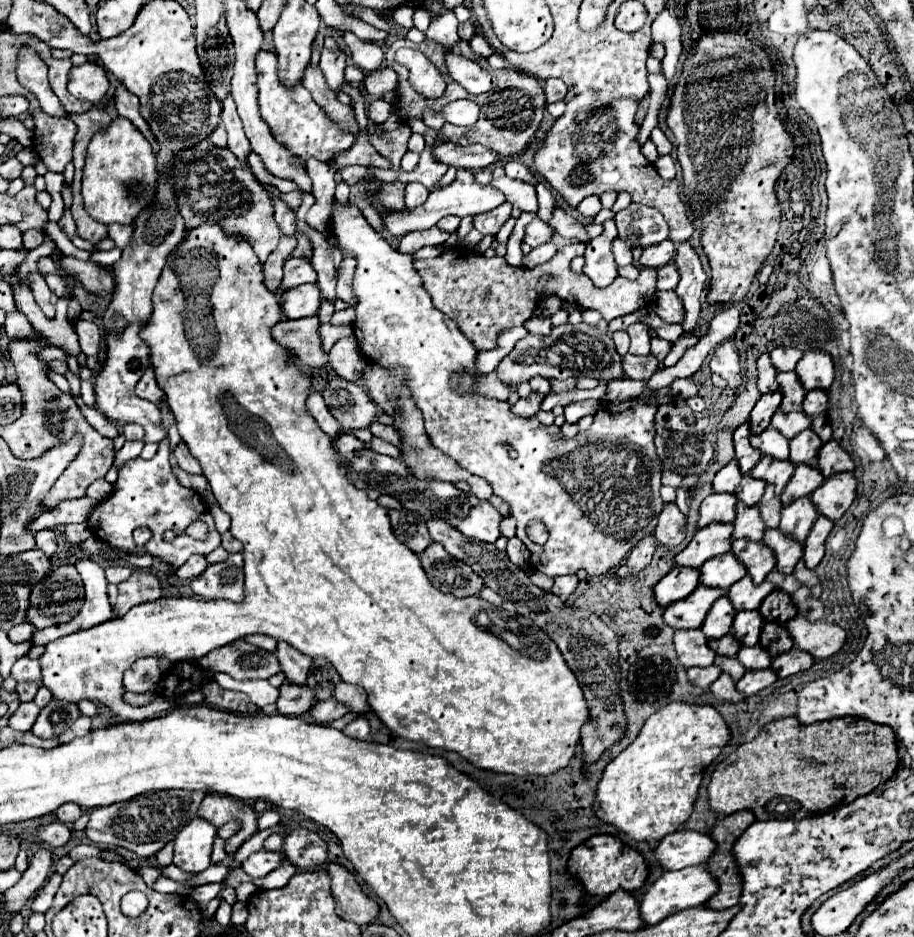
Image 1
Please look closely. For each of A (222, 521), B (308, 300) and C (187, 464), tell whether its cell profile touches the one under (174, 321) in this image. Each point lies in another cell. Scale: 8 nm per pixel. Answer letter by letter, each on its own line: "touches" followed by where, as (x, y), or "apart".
A: touches (226, 513)
B: touches (280, 303)
C: touches (193, 456)

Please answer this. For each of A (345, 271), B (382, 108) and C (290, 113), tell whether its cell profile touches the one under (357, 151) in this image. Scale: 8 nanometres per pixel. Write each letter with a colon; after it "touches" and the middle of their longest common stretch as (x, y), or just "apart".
A: apart
B: touches (367, 113)
C: touches (344, 151)

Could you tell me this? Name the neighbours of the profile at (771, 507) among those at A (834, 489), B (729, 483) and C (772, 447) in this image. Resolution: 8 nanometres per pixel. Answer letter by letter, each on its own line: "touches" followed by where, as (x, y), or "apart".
A: apart
B: touches (763, 494)
C: apart

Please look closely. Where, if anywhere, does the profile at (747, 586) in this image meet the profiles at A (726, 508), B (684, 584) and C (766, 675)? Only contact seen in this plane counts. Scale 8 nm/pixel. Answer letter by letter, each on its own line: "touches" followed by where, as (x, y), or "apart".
A: apart
B: apart
C: apart

